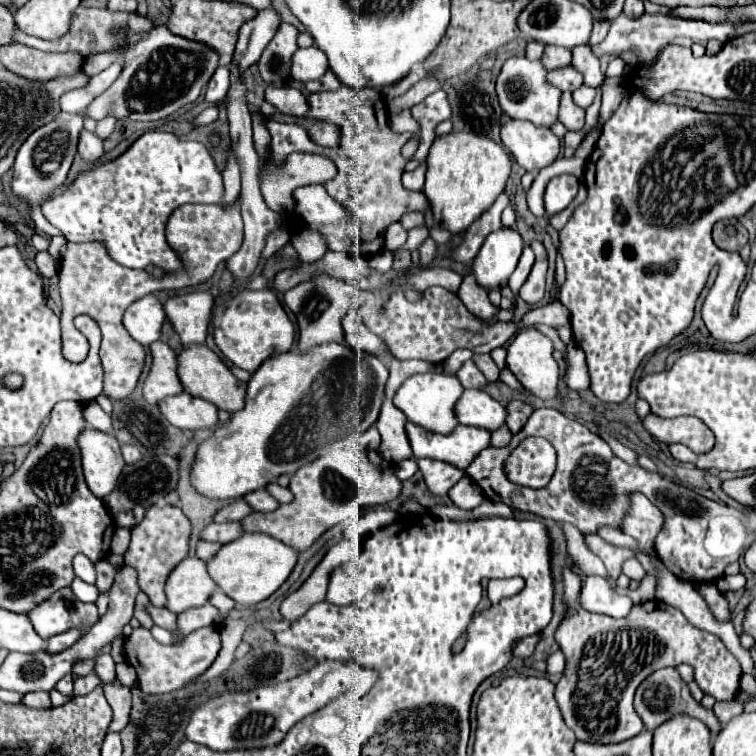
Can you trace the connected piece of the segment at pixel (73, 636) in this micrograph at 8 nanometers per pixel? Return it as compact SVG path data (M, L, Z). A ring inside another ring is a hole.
M68 630L66 634L58 634L58 636L54 636L54 638L48 640L46 652L48 654L60 654L62 650L70 648L78 640L78 636L82 636L82 630Z

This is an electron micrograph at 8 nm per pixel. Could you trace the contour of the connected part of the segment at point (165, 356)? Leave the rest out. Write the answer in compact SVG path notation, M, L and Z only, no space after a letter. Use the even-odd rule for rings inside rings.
M154 342L150 346L154 362L152 370L144 382L144 398L150 404L162 402L162 398L182 394L184 388L178 378L178 366L176 366L176 352L164 344L164 342Z

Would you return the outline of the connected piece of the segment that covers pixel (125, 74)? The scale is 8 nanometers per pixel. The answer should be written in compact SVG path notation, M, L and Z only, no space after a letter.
M158 26L126 52L122 74L90 104L88 114L94 120L102 120L106 114L138 122L162 120L182 106L198 100L204 84L208 84L218 68L218 60L220 56L212 46L170 34L166 26Z

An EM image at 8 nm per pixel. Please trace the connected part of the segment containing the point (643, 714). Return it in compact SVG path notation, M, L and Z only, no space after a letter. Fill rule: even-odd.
M662 668L662 670L654 672L650 678L646 678L646 682L642 682L640 688L636 690L634 708L636 708L638 716L642 718L646 730L650 730L650 732L654 732L660 726L660 722L666 722L670 716L676 716L676 714L686 714L686 716L702 720L708 726L708 730L712 732L712 736L718 736L718 730L722 730L722 724L718 722L718 718L714 716L714 712L712 710L704 710L692 698L686 682L682 682L682 678L678 676L676 668Z

